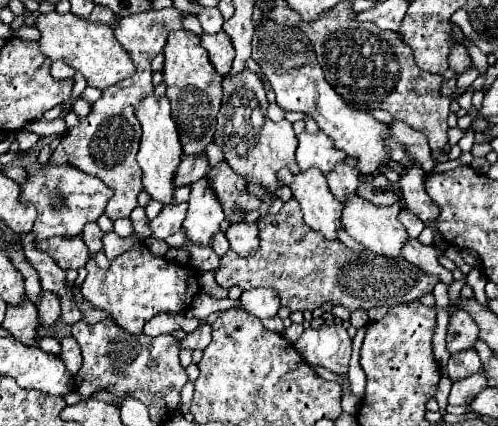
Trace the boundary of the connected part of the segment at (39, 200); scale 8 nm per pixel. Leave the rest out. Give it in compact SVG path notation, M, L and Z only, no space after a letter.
M32 163L28 167L28 181L22 185L20 199L32 203L38 211L34 223L36 239L50 239L56 235L80 235L88 221L96 221L112 197L112 191L96 177L88 177L72 165L40 165Z

